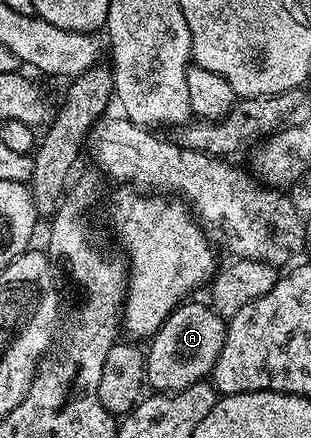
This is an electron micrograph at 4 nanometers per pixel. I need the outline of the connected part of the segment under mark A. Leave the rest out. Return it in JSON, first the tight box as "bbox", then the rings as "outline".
{"bbox":[145,302,227,392],"outline":[[[190,302],[178,304],[150,336],[151,348],[145,351],[145,383],[152,392],[180,391],[206,380],[225,345],[227,323],[224,319],[212,311],[206,302]]]}

